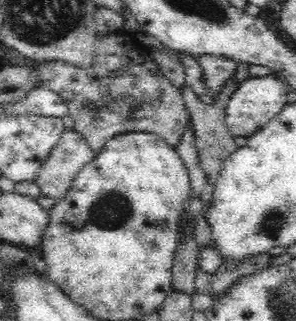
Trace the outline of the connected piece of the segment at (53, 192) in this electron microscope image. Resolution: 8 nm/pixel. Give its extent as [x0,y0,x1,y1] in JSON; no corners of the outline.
[34,130,96,200]

